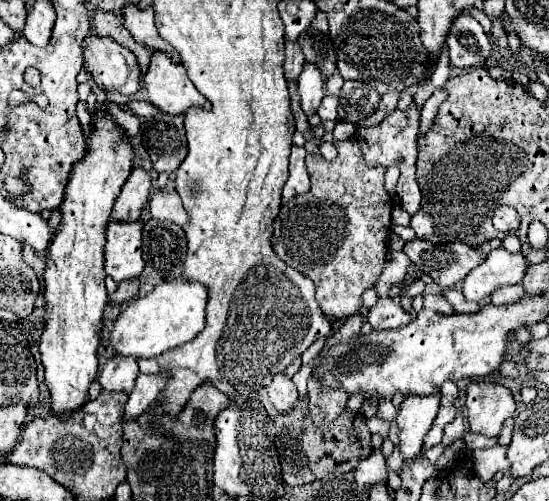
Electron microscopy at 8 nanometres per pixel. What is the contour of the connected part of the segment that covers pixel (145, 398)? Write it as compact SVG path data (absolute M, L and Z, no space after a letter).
M138 375L136 385L128 397L128 403L124 405L122 413L122 423L128 423L142 415L160 395L160 391L166 385L166 375Z

